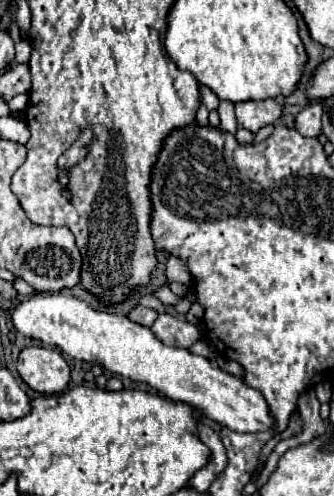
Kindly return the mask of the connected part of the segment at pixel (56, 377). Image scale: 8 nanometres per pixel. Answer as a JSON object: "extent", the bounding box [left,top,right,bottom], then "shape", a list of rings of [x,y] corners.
{"extent":[17,347,69,393],"shape":[[[27,347],[17,361],[21,379],[39,393],[61,393],[69,385],[69,365],[55,349]]]}

